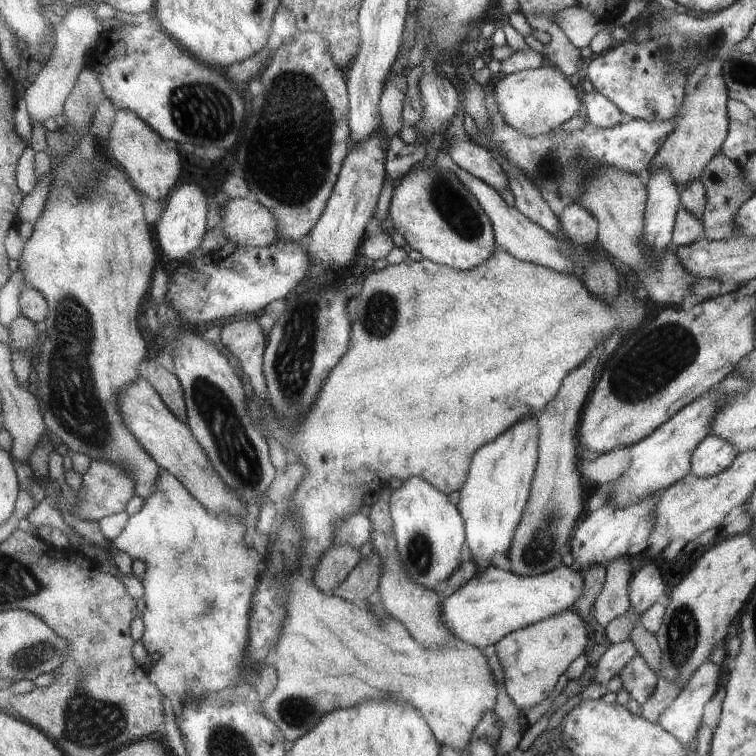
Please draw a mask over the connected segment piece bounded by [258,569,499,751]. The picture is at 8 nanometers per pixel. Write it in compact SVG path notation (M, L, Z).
M294 569L286 578L290 579L286 582L286 586L290 587L286 625L282 626L282 637L278 639L271 660L278 673L278 686L258 705L259 710L283 732L287 744L300 740L318 725L326 713L343 707L352 708L368 699L393 695L412 703L443 745L453 747L455 751L465 751L470 746L479 722L495 708L499 692L481 649L472 645L425 648L394 617L388 614L388 620L381 623L368 608L363 609L340 597L328 596L315 585L309 573Z

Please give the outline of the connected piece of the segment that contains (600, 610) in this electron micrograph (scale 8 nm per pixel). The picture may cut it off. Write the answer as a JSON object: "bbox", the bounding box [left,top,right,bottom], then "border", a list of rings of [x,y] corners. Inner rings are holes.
{"bbox":[594,556,631,628],"border":[[[628,556],[609,562],[603,592],[594,605],[595,618],[604,628],[609,627],[620,615],[626,614],[631,607],[627,594],[629,575]]]}

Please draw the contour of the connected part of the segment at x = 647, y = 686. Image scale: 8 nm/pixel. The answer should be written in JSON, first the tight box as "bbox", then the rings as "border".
{"bbox":[619,654,657,705],"border":[[[639,654],[621,668],[619,676],[622,690],[627,691],[629,698],[635,700],[638,705],[644,704],[653,695],[657,677],[645,665]]]}

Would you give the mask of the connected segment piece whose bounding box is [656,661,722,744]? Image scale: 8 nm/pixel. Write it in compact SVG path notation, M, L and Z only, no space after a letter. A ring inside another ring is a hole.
M710 661L703 662L688 679L688 682L681 688L679 695L663 711L660 712L656 719L658 725L669 735L673 735L681 744L690 744L696 738L696 731L700 728L700 718L703 713L703 707L714 695L716 687L722 678L719 666L712 664Z

